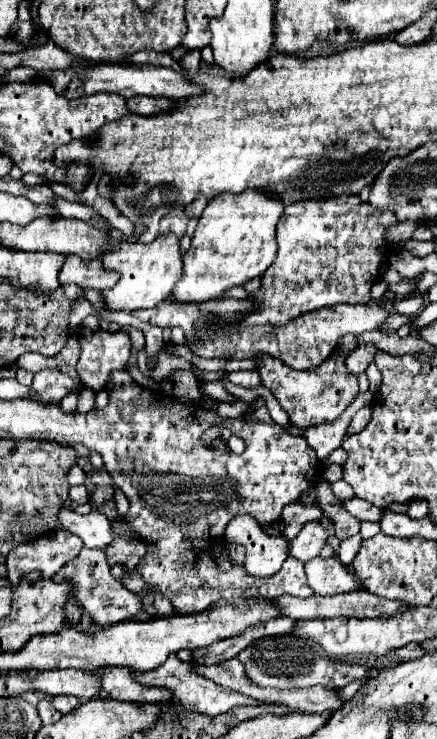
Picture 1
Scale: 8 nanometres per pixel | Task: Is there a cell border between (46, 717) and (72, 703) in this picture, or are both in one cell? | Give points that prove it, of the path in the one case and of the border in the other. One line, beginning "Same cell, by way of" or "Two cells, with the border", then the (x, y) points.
Two cells, with the border (53, 697), (53, 707), (55, 707), (57, 711), (60, 711), (62, 715)

